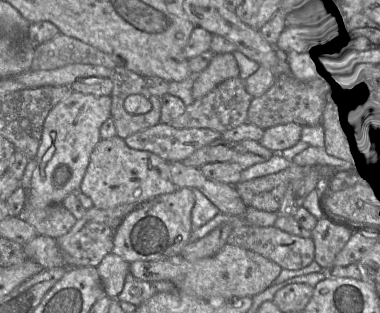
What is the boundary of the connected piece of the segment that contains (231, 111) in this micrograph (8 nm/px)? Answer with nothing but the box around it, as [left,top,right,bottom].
[170,76,252,133]

